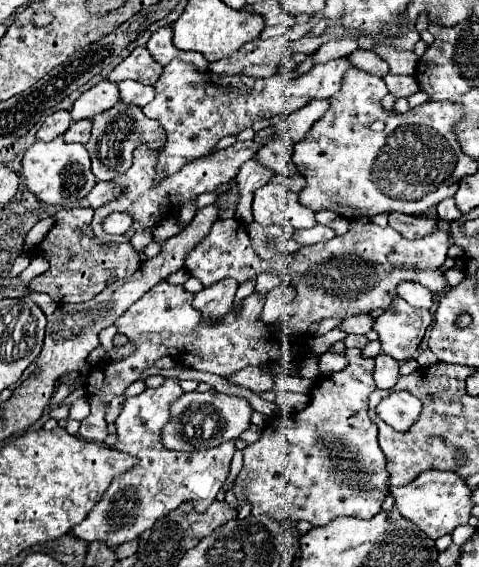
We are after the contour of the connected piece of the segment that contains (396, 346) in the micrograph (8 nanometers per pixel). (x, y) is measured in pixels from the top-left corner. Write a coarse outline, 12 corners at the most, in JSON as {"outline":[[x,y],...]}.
{"outline":[[404,299],[374,321],[382,353],[414,357],[432,315]]}

